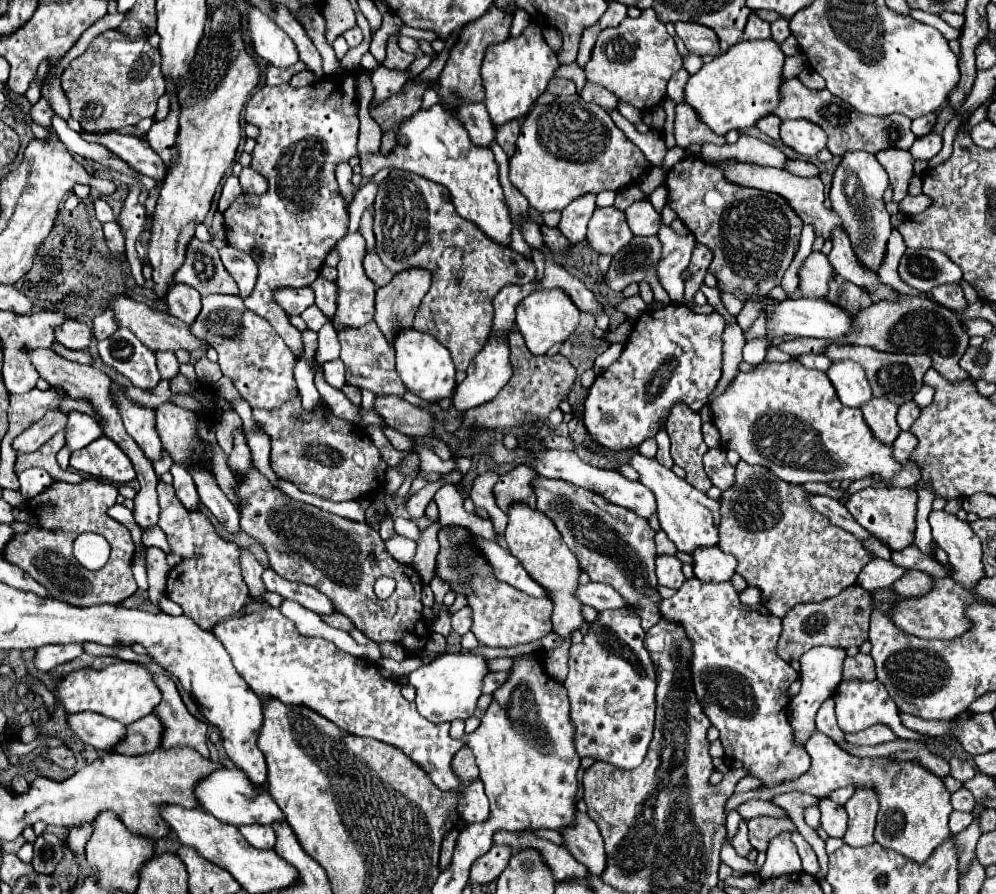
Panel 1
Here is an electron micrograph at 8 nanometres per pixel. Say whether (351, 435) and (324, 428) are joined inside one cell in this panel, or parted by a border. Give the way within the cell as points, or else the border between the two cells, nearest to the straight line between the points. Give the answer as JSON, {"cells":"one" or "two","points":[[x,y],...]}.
{"cells":"one","points":[[338,439]]}

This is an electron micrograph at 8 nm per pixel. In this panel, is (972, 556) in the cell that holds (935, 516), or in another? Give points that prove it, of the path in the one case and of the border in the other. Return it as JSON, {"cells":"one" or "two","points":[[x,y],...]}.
{"cells":"one","points":[[963,547]]}

